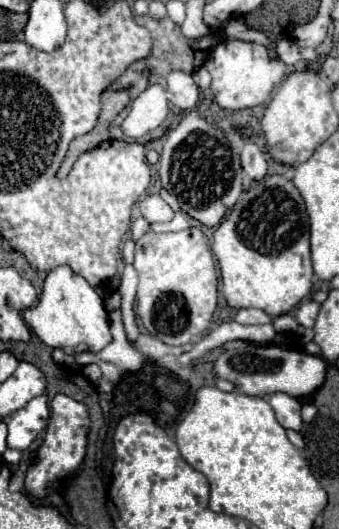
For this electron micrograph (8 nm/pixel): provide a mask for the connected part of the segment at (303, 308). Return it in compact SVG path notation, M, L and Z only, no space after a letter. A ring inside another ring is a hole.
M308 300L304 304L298 306L298 312L296 312L296 320L300 326L304 328L312 328L314 326L314 320L318 316L318 310L320 310L320 304L314 302L314 300Z

